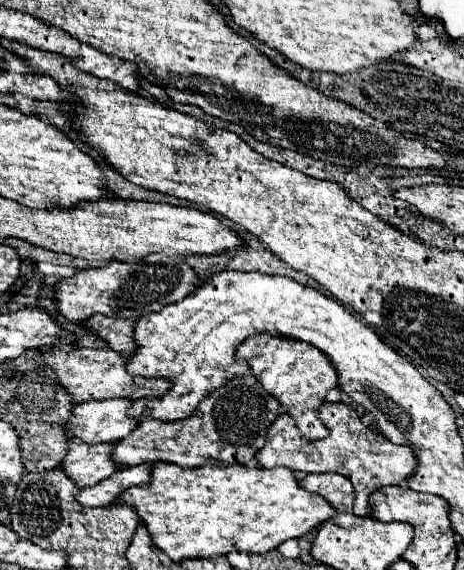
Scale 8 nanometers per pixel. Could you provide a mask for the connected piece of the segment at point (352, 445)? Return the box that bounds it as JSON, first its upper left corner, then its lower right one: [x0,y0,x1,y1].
[257,403,417,515]

